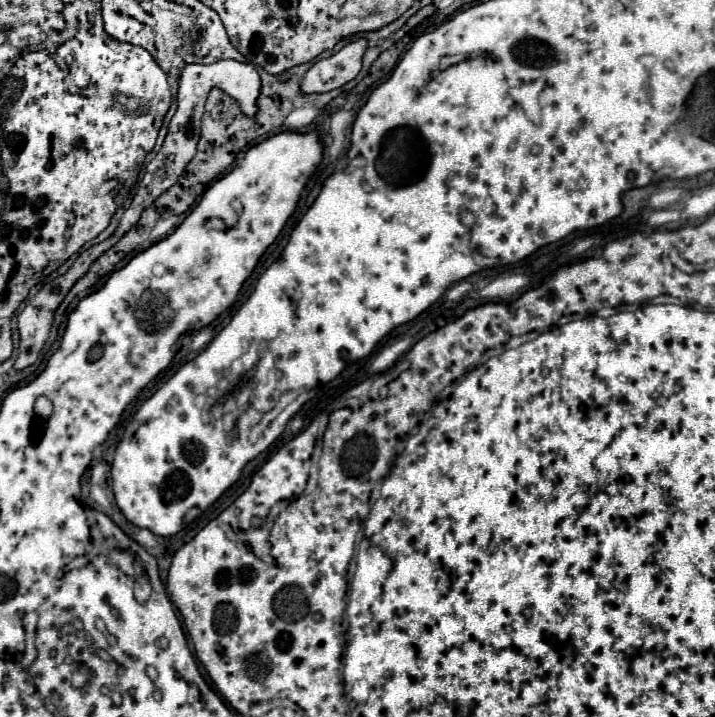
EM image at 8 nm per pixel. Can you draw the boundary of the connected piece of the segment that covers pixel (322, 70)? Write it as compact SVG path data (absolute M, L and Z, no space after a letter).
M358 38L350 44L346 44L334 56L316 62L302 78L302 84L300 84L302 92L306 92L306 94L330 92L334 88L344 86L352 78L356 78L356 74L362 68L362 56L364 56L366 48L368 48L368 40Z

